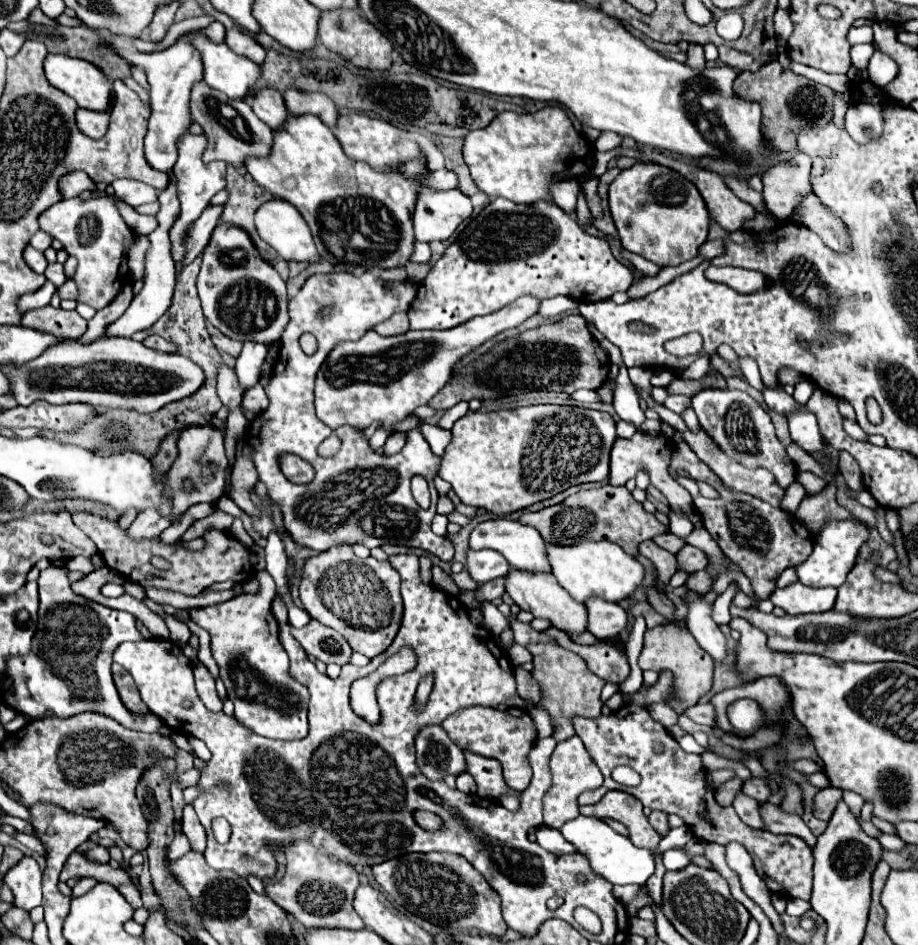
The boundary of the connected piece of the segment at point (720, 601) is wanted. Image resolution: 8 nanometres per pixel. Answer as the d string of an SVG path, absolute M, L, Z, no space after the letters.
M729 585L727 591L713 601L713 619L715 619L719 625L725 625L725 623L729 621L729 601L731 601L731 597L733 597L733 591L735 591L735 589L731 589L731 585Z

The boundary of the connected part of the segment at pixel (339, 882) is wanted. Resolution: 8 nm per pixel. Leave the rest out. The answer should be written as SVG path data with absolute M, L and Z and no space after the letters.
M295 841L283 847L287 857L287 873L277 885L267 885L267 895L283 907L287 913L295 915L305 927L313 929L363 929L361 917L353 909L353 895L359 887L359 875L351 865L331 863L325 855L319 855L315 847L307 841Z

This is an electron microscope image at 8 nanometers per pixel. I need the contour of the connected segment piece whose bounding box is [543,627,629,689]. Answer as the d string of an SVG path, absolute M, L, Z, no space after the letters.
M549 627L543 631L547 637L551 637L559 647L563 649L569 649L577 655L581 655L589 669L599 677L603 679L605 683L611 683L615 685L617 689L627 681L629 677L629 663L623 655L623 651L615 645L619 639L613 637L609 639L609 643L597 643L597 645L577 645L573 643L567 635L563 635L563 631L555 629L555 627Z

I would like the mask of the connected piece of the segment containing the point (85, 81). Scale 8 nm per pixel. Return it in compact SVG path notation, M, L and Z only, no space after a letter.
M47 55L45 75L57 89L73 97L79 107L93 111L109 109L111 83L103 79L95 65L69 55Z

